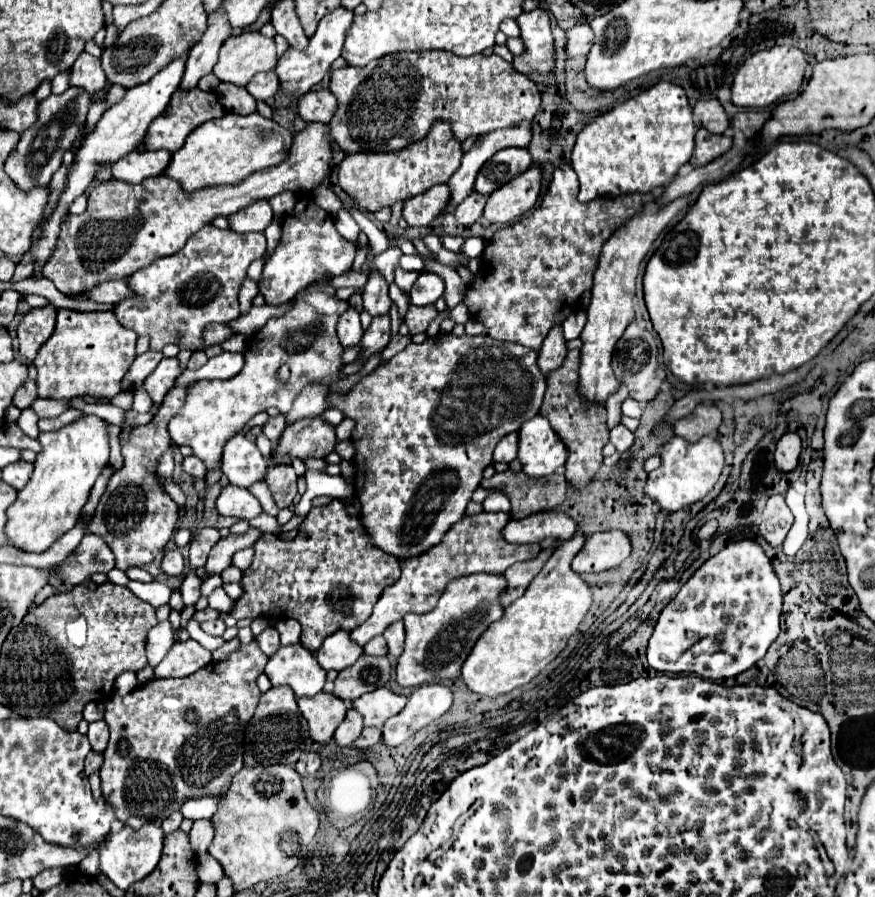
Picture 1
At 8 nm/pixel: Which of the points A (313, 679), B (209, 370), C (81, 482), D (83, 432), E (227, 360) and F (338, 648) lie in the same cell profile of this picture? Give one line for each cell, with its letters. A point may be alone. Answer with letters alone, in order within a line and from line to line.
A
B E
C D
F

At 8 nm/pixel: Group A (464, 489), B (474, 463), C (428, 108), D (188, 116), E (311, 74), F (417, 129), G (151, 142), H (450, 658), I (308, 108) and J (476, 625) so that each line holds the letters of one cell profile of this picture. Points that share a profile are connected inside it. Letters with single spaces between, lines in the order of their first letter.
A B
C F
D G
E
H J
I

